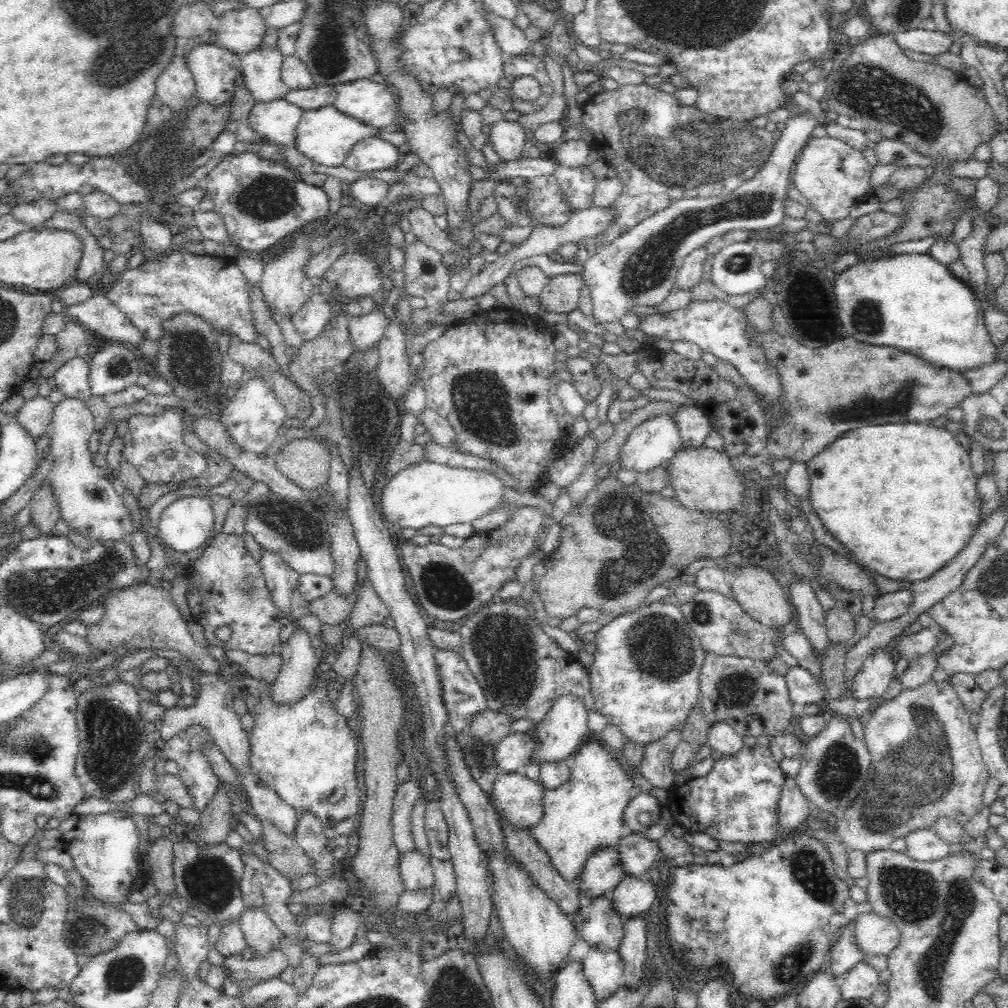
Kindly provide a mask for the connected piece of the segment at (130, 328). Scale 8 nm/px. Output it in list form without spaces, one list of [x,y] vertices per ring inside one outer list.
[[[92,295],[78,304],[64,304],[64,314],[98,337],[120,343],[138,351],[141,331],[129,321],[112,301],[103,295]]]

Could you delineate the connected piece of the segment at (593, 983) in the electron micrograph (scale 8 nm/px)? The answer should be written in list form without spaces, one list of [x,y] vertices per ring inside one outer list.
[[[591,946],[582,964],[583,973],[598,1002],[602,1002],[610,994],[614,994],[618,990],[618,986],[624,981],[624,965],[618,948],[608,950],[607,948]]]

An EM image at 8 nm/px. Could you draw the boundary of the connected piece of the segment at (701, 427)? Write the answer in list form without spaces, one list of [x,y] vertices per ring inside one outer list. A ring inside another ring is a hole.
[[[682,405],[676,412],[669,412],[682,437],[682,449],[702,447],[704,439],[711,430],[711,423],[706,413],[698,406]]]

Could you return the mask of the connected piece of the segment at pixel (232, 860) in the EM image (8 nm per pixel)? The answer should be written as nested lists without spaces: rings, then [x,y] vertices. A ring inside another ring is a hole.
[[[183,834],[173,843],[172,881],[175,895],[186,899],[193,908],[209,914],[217,923],[236,922],[246,910],[246,900],[241,891],[243,872],[240,848],[234,848],[226,841],[201,844]]]

